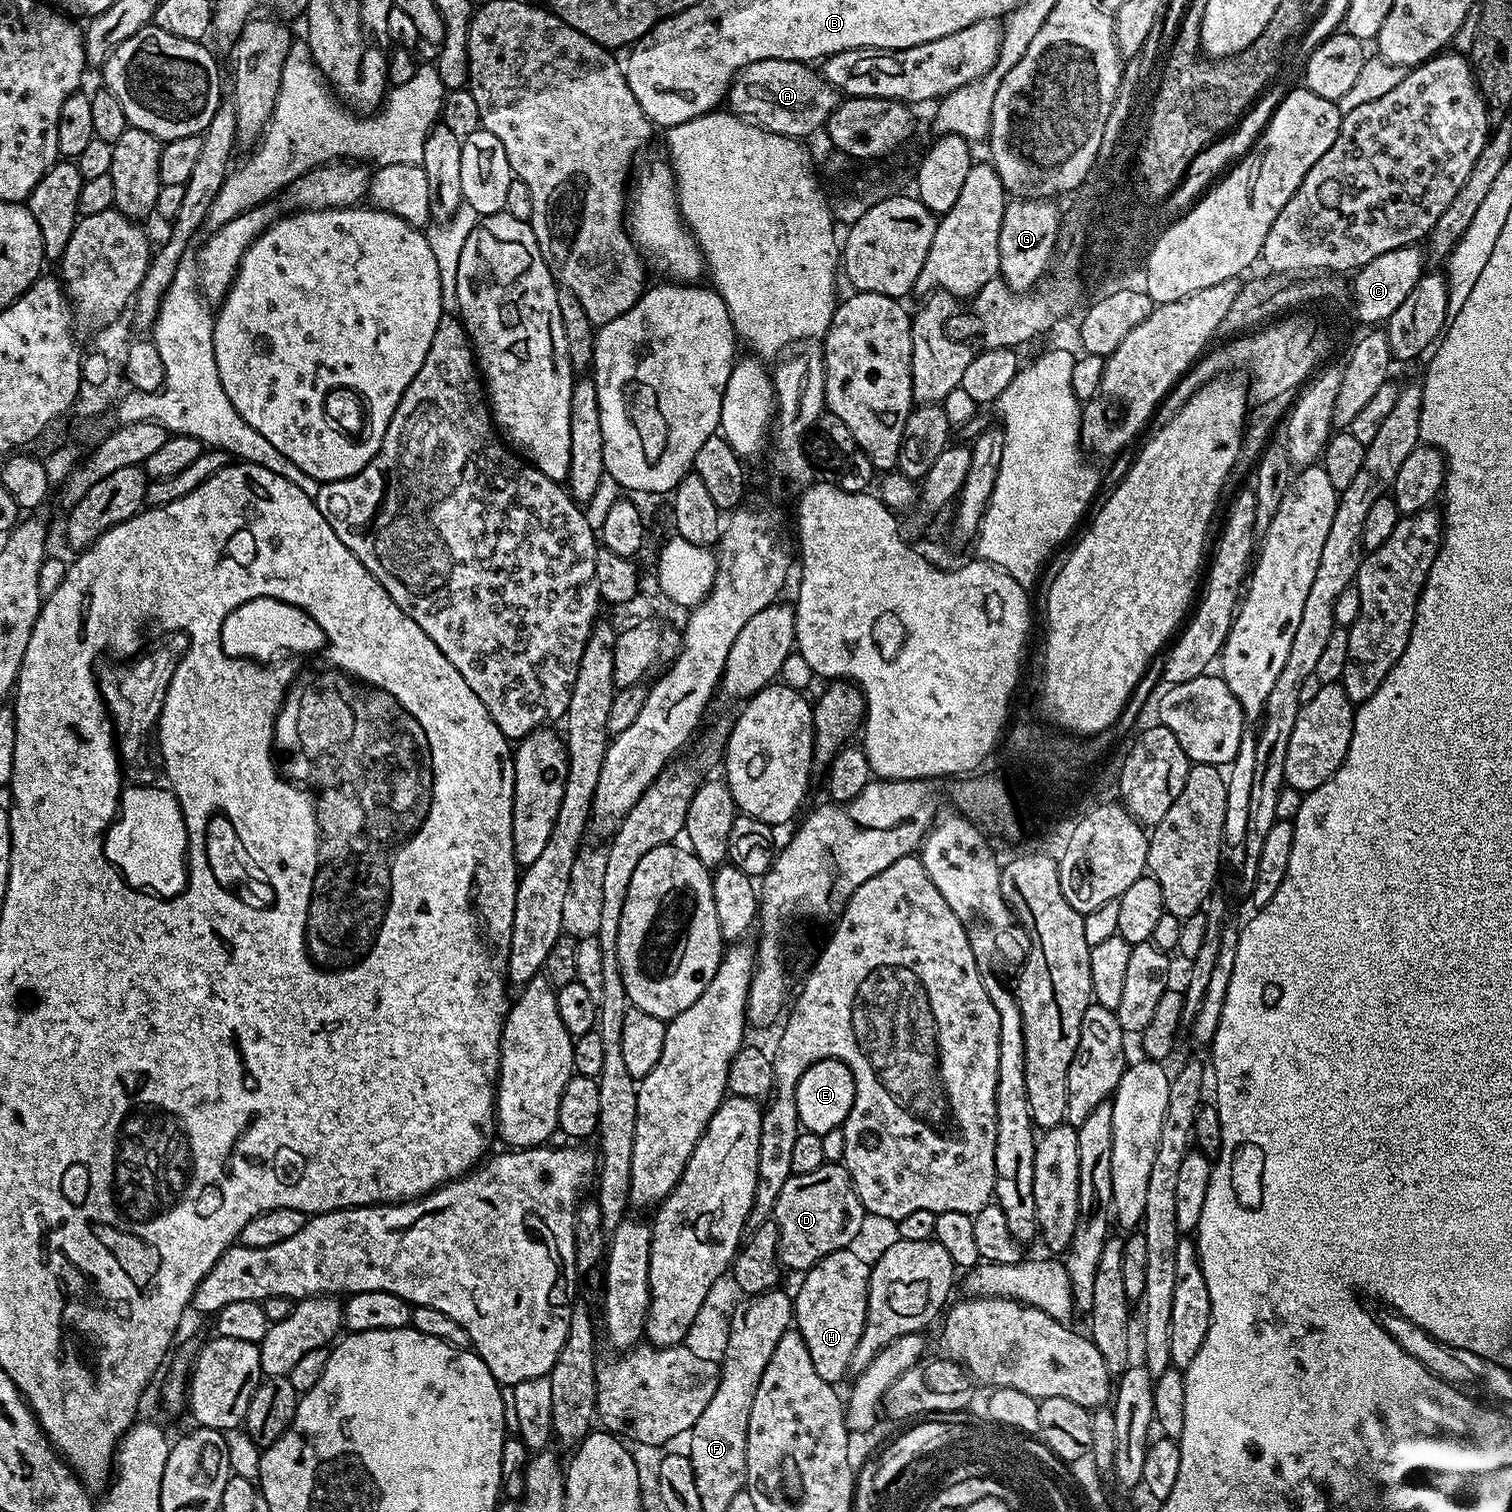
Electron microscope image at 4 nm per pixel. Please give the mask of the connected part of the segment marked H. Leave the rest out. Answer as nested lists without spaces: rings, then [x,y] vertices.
[[[851,1247],[843,1248],[823,1256],[817,1264],[803,1273],[800,1293],[794,1296],[794,1328],[802,1334],[806,1342],[806,1350],[810,1350],[810,1362],[814,1362],[814,1370],[818,1378],[827,1384],[839,1385],[839,1380],[854,1364],[852,1355],[862,1338],[862,1330],[866,1322],[866,1301],[868,1299],[869,1261],[864,1261]]]

